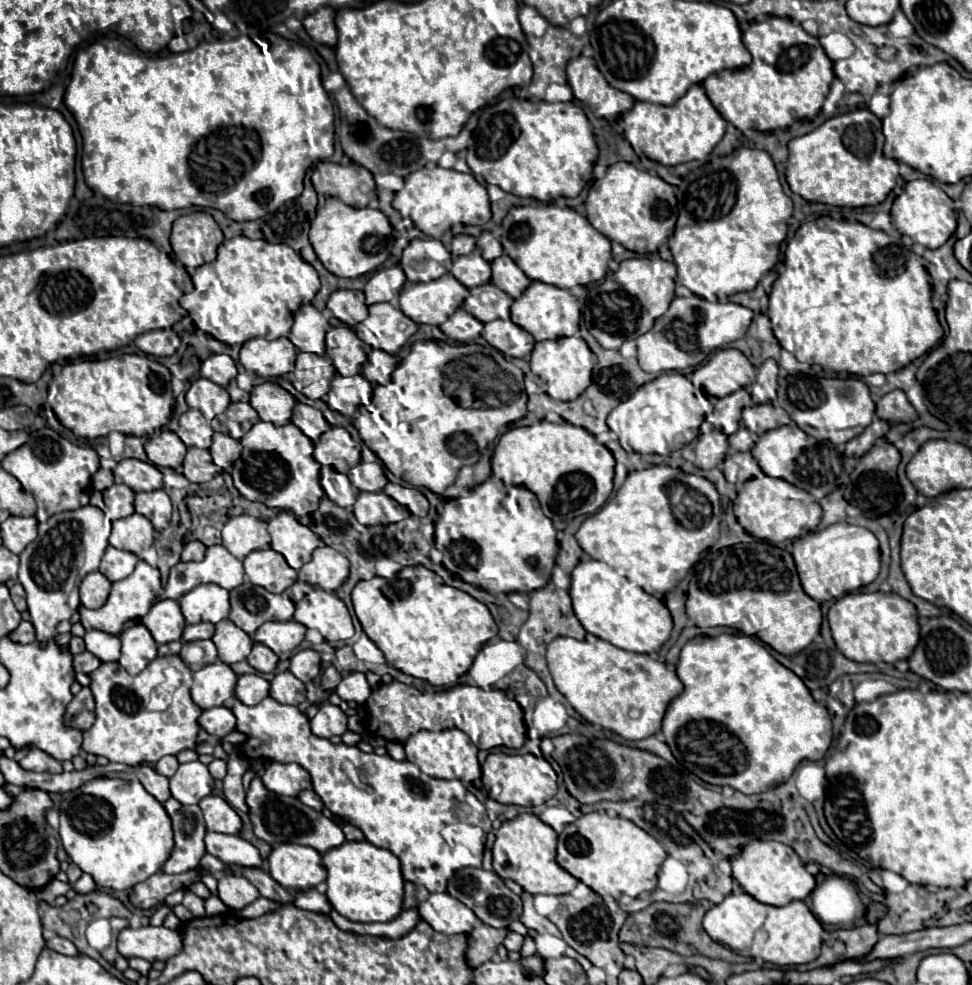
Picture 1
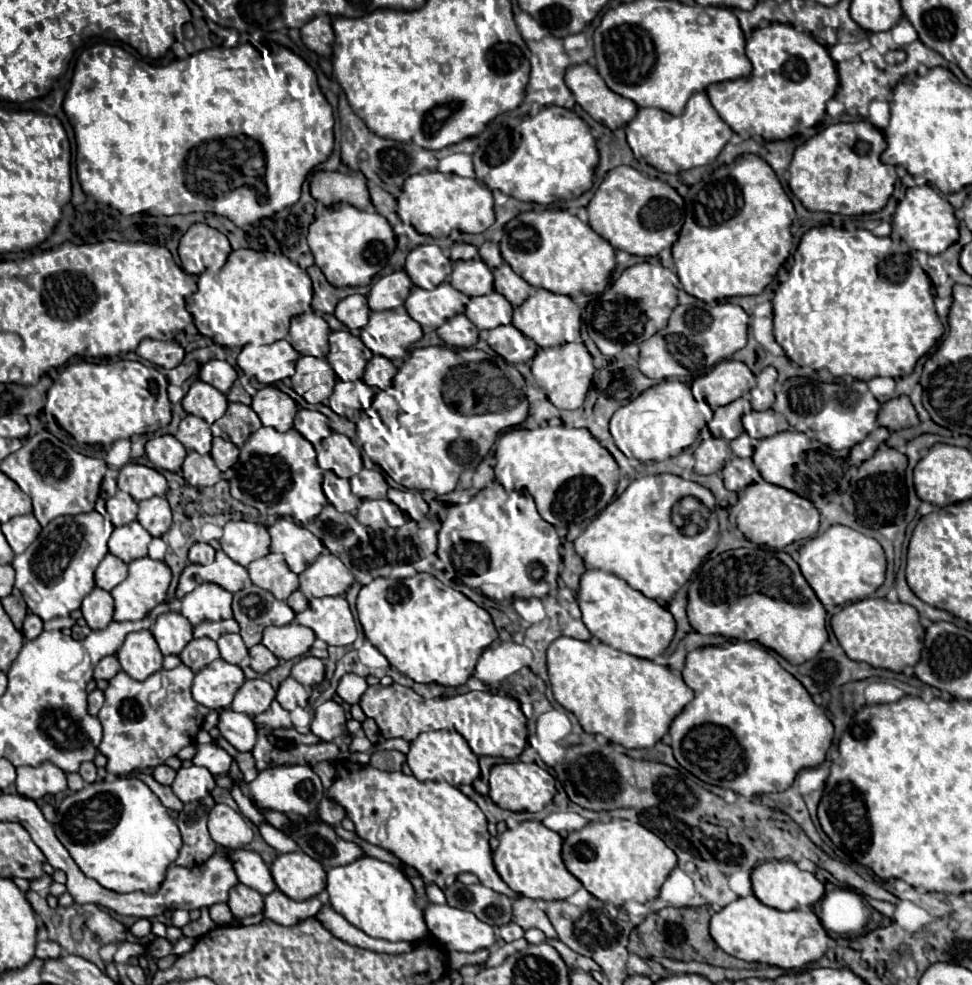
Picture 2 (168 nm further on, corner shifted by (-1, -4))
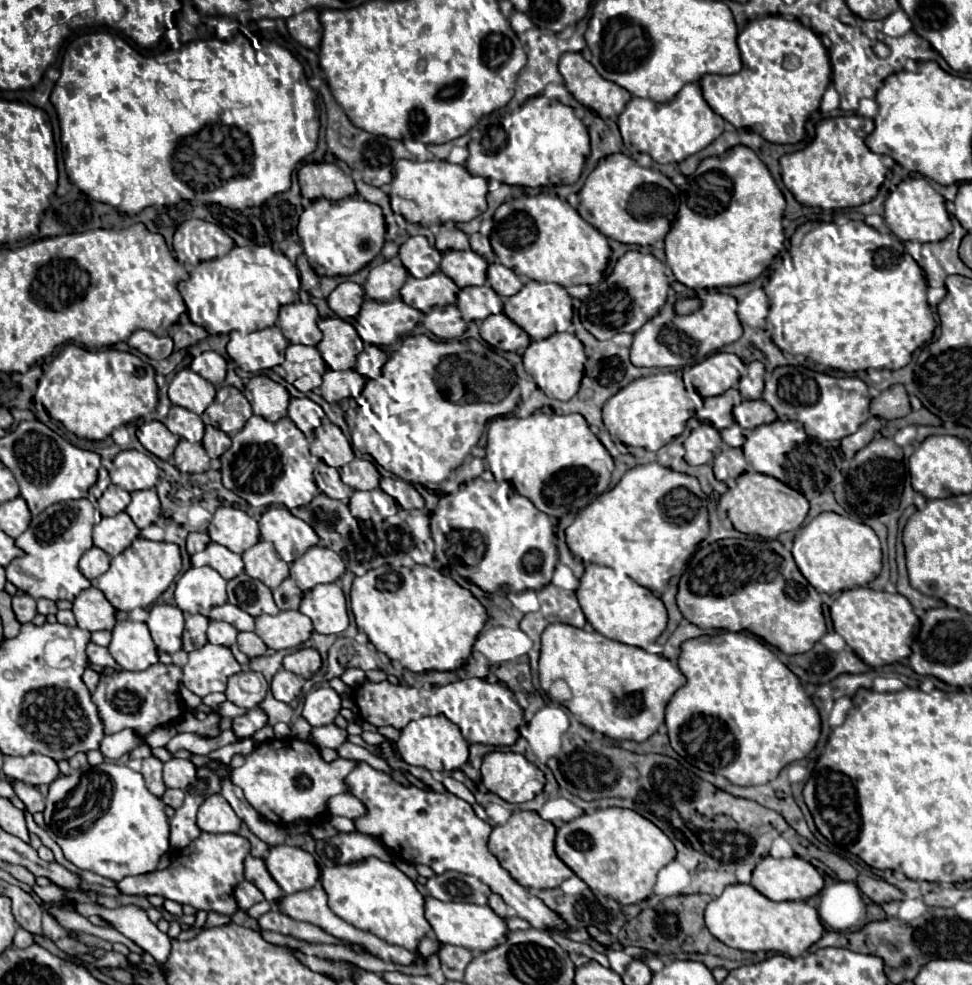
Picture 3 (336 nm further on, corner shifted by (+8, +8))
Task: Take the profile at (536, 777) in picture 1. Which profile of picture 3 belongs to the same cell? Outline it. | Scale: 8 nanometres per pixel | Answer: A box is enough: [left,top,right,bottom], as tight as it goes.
[481,751,545,803]

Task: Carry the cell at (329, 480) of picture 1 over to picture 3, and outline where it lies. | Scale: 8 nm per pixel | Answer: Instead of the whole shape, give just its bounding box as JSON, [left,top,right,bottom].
[314,457,353,501]

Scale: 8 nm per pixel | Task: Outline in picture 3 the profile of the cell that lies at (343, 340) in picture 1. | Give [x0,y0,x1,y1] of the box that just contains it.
[317,317,357,371]

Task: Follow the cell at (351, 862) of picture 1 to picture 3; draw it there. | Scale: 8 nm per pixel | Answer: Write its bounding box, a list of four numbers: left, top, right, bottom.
[321,857,431,951]

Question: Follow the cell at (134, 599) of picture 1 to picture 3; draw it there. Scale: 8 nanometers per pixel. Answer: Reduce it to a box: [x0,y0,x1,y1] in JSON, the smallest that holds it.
[91,537,181,611]

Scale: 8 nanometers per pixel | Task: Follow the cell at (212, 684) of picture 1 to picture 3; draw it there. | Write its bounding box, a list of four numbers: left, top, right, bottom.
[181,643,241,697]

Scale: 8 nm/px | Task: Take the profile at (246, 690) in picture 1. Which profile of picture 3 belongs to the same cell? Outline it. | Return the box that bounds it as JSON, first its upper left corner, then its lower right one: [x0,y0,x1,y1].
[227,671,269,709]

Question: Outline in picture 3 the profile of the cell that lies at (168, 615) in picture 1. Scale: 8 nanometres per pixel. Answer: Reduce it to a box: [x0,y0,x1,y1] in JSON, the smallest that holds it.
[147,605,183,653]

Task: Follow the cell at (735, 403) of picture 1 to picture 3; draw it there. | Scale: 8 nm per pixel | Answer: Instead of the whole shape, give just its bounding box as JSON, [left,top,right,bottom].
[696,388,743,429]

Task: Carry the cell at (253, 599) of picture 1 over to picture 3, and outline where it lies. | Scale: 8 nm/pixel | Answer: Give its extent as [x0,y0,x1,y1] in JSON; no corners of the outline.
[227,573,279,617]

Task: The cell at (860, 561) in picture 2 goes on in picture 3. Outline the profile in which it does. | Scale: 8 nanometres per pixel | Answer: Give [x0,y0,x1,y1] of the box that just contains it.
[793,513,883,593]

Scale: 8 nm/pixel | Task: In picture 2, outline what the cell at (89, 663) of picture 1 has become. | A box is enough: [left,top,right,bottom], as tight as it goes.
[94,655,120,681]

